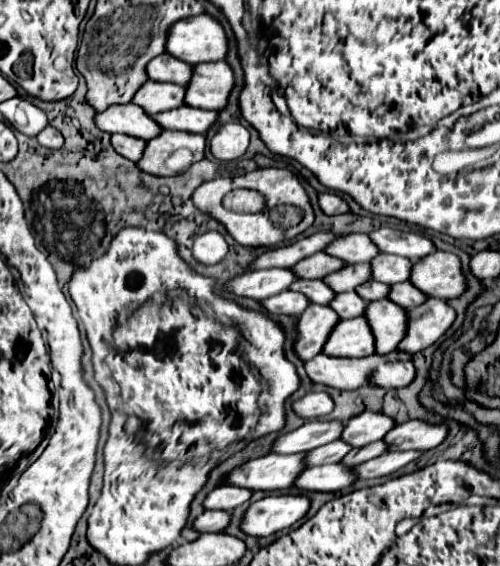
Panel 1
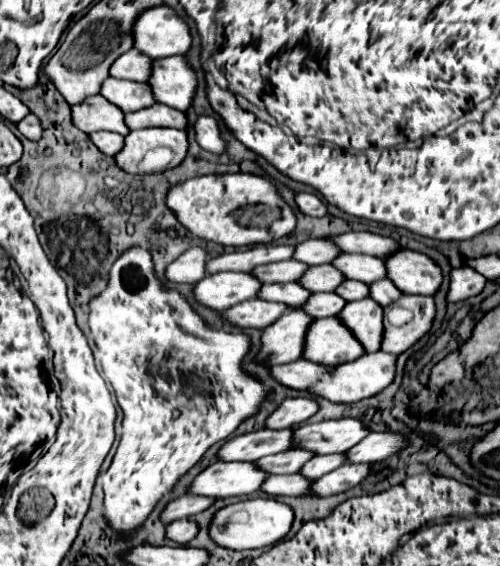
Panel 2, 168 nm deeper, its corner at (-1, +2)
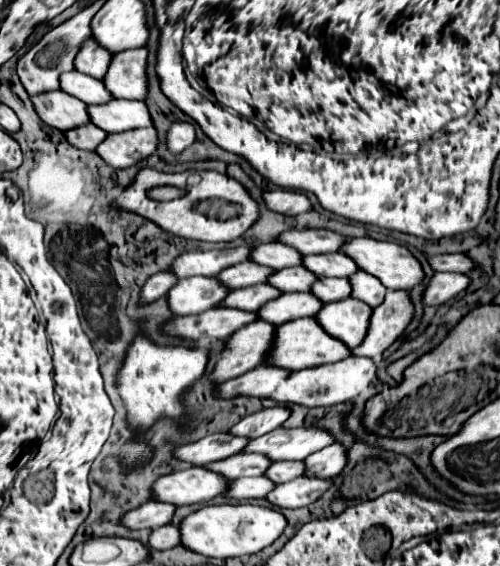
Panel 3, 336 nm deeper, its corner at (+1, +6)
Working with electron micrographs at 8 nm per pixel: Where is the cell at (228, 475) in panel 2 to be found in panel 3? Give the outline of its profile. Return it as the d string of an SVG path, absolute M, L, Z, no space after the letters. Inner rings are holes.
M192 466L188 470L170 472L154 484L156 502L166 502L174 506L208 502L220 496L226 490L226 478L214 474L210 470L202 470L200 466Z

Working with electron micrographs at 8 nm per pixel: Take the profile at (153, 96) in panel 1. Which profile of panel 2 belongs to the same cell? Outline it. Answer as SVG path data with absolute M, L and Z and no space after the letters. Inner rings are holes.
M108 78L102 84L100 92L108 102L116 104L124 112L140 110L144 106L156 104L156 98L152 98L152 90L148 90L146 82L128 82L118 78Z

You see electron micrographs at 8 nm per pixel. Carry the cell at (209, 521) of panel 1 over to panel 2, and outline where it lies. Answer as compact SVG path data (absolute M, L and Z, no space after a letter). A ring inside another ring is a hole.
M188 518L170 522L166 528L168 528L166 530L168 532L168 538L174 540L174 542L178 542L178 544L188 544L198 534L198 522L188 520Z

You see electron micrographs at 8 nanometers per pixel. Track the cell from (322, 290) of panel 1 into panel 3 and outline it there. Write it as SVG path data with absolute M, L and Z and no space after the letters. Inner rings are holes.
M254 284L254 286L246 286L246 288L238 288L238 290L230 290L230 294L226 296L226 302L222 302L222 306L234 306L236 310L258 310L262 304L278 298L280 292L276 288L272 288L270 284Z

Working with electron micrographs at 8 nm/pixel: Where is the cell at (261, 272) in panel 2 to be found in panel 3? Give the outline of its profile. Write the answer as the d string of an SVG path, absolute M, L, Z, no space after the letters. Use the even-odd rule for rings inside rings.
M242 262L242 266L230 266L218 274L218 282L224 282L222 286L230 286L230 290L246 288L254 284L262 284L268 280L268 276L274 270L268 266L260 266L254 262Z

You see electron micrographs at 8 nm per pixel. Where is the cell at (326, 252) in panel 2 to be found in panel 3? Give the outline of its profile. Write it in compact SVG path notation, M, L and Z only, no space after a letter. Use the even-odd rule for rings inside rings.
M280 242L270 244L258 244L254 246L254 258L252 262L258 262L262 266L270 266L272 270L280 270L286 266L300 266L302 254L294 250L292 246L284 246Z

